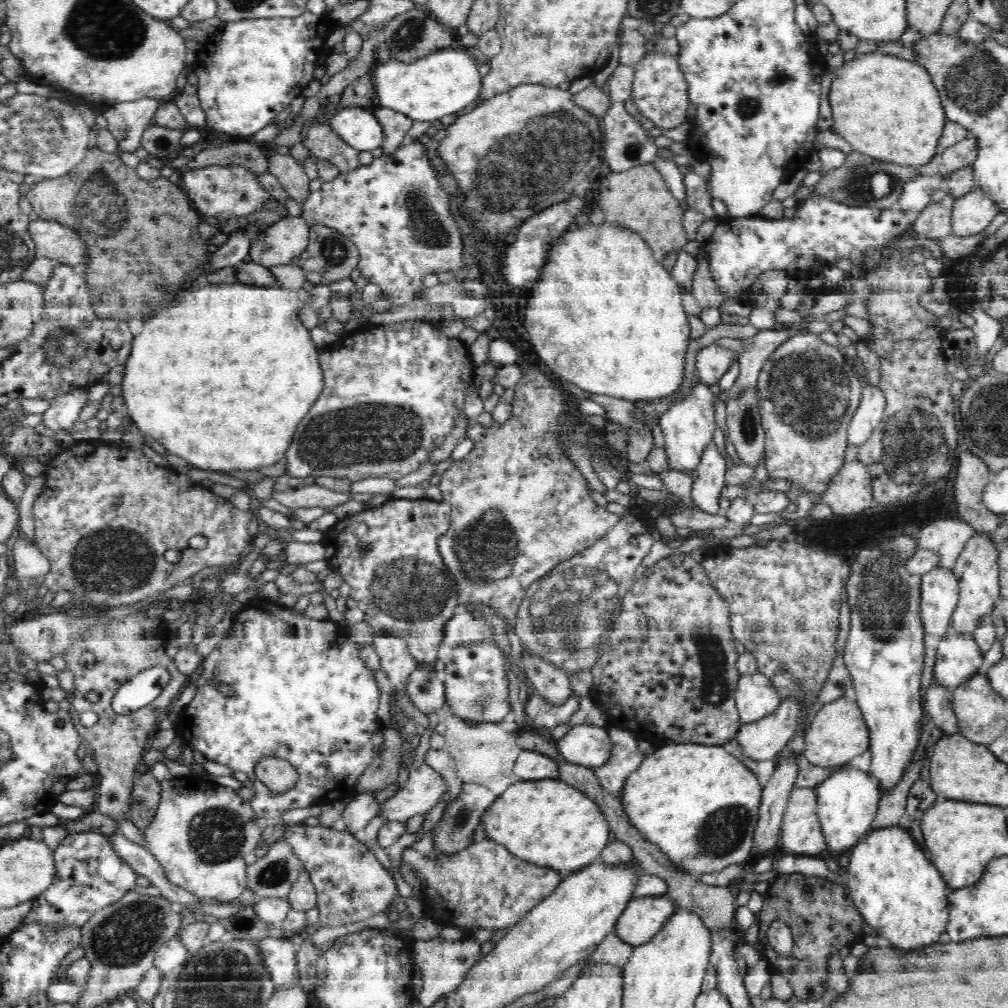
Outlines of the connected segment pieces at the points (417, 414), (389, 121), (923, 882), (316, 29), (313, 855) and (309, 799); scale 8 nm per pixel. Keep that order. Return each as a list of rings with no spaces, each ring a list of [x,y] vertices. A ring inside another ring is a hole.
[[[419,319],[372,328],[354,336],[341,336],[333,344],[321,348],[319,361],[325,385],[310,414],[298,424],[296,436],[286,452],[284,479],[313,476],[352,482],[364,478],[398,480],[418,470],[431,458],[432,450],[442,445],[460,418],[465,392],[476,367],[469,351],[459,339],[448,338],[438,327],[419,322]]]
[[[378,106],[373,111],[380,121],[381,127],[384,128],[385,138],[381,144],[382,150],[386,154],[391,153],[398,145],[403,143],[413,120],[391,108]]]
[[[898,824],[874,829],[872,834],[867,835],[864,842],[860,840],[853,848],[847,865],[845,881],[854,906],[882,944],[900,949],[914,949],[937,943],[942,932],[947,931],[949,894],[952,889],[946,884],[938,868],[934,868],[931,861],[928,861],[914,837]]]
[[[308,10],[294,18],[270,17],[223,22],[200,48],[191,64],[192,71],[198,76],[197,97],[205,114],[207,127],[230,138],[239,136],[241,139],[266,128],[278,114],[286,110],[286,106],[294,98],[302,95],[309,82],[316,79],[314,70],[321,65],[321,48],[331,31],[325,18]]]
[[[288,824],[283,839],[302,861],[303,870],[310,874],[311,883],[317,892],[319,922],[317,926],[336,928],[366,920],[384,912],[394,900],[398,888],[388,870],[376,860],[372,851],[354,835],[320,825]]]
[[[250,595],[250,596],[245,596],[245,597],[244,597],[244,598],[243,598],[243,602],[244,602],[244,605],[243,605],[243,607],[242,607],[242,609],[241,609],[241,610],[238,610],[238,611],[237,611],[237,612],[236,612],[236,613],[235,613],[235,616],[234,616],[234,617],[233,617],[233,621],[232,621],[232,622],[231,622],[231,626],[230,626],[230,629],[229,629],[229,630],[228,630],[228,634],[227,634],[227,637],[225,637],[225,638],[224,638],[224,639],[223,639],[223,640],[222,640],[222,641],[221,641],[221,642],[220,642],[220,643],[219,643],[219,644],[218,644],[218,645],[217,645],[217,647],[216,647],[216,648],[214,648],[214,650],[213,650],[213,651],[212,651],[212,652],[211,652],[211,653],[210,653],[210,654],[209,654],[209,655],[208,655],[208,656],[207,656],[207,657],[206,657],[206,658],[205,658],[205,659],[204,659],[204,660],[202,660],[202,662],[201,662],[201,665],[200,665],[200,668],[199,668],[199,671],[198,671],[198,673],[197,673],[197,675],[196,675],[196,676],[195,676],[195,680],[197,680],[197,681],[196,681],[196,682],[195,682],[195,684],[196,684],[196,695],[195,695],[195,696],[194,696],[194,699],[193,699],[193,700],[192,700],[192,702],[190,702],[190,704],[189,704],[189,705],[188,705],[188,706],[186,706],[186,708],[184,708],[184,710],[182,710],[182,711],[181,711],[181,712],[179,712],[179,714],[178,714],[178,719],[179,719],[179,720],[178,720],[178,724],[177,724],[177,726],[176,726],[176,729],[177,729],[177,732],[178,732],[178,733],[179,733],[179,735],[180,735],[180,738],[181,738],[181,739],[182,739],[182,740],[183,740],[183,741],[184,741],[184,742],[185,742],[185,743],[186,743],[186,744],[187,744],[187,745],[188,745],[188,746],[190,746],[190,747],[191,747],[191,748],[194,748],[194,749],[196,749],[196,750],[197,750],[197,751],[198,751],[198,752],[200,752],[200,753],[202,753],[202,755],[204,755],[204,757],[205,757],[205,758],[207,758],[207,760],[208,760],[208,761],[211,761],[211,760],[213,760],[213,761],[214,761],[214,762],[219,762],[219,763],[220,763],[220,764],[225,764],[225,765],[226,765],[226,766],[229,766],[229,767],[230,767],[230,768],[231,768],[231,769],[232,769],[232,770],[233,770],[233,771],[234,771],[234,770],[240,770],[240,772],[245,772],[245,773],[246,773],[246,774],[247,774],[247,775],[248,775],[248,778],[249,778],[249,780],[250,780],[250,782],[252,782],[252,788],[254,788],[254,796],[253,796],[253,798],[252,798],[252,799],[251,799],[251,800],[249,800],[249,804],[250,804],[250,805],[252,805],[252,806],[253,806],[253,810],[254,810],[254,811],[255,811],[255,812],[256,812],[256,814],[257,814],[257,816],[258,816],[258,817],[260,817],[260,818],[262,818],[262,819],[264,819],[264,820],[267,820],[267,821],[270,821],[270,822],[276,822],[276,821],[280,821],[280,818],[281,818],[281,816],[282,816],[282,814],[284,814],[284,813],[285,813],[285,812],[288,812],[288,810],[294,810],[294,809],[297,809],[297,808],[302,808],[302,809],[303,809],[303,808],[307,808],[307,806],[316,806],[316,804],[331,804],[331,803],[332,803],[332,802],[334,802],[334,801],[337,801],[337,800],[344,800],[344,798],[348,798],[348,796],[355,796],[355,795],[356,795],[356,794],[357,794],[357,790],[356,790],[356,784],[357,784],[357,782],[358,782],[358,778],[360,778],[360,776],[362,776],[362,774],[364,774],[364,770],[366,770],[366,768],[368,768],[368,766],[370,766],[370,765],[371,765],[371,763],[372,763],[372,760],[373,760],[373,759],[374,759],[374,757],[375,757],[375,756],[376,756],[376,754],[377,754],[377,752],[378,752],[378,750],[377,750],[377,749],[376,749],[376,748],[375,748],[375,747],[374,747],[374,746],[373,746],[373,745],[372,745],[372,740],[371,740],[371,738],[373,738],[373,735],[374,735],[374,734],[375,734],[375,732],[376,732],[376,731],[377,731],[377,730],[376,730],[376,724],[374,724],[374,723],[375,723],[375,721],[376,721],[376,720],[377,720],[377,717],[376,717],[376,714],[377,714],[377,713],[378,713],[378,708],[379,708],[379,705],[380,705],[380,700],[379,700],[379,699],[380,699],[380,696],[381,696],[381,695],[380,695],[380,692],[379,692],[379,687],[378,687],[378,684],[377,684],[377,683],[376,683],[376,677],[375,677],[375,673],[374,673],[374,672],[370,672],[370,671],[368,671],[368,670],[367,670],[367,668],[366,668],[366,664],[364,664],[364,661],[362,661],[362,659],[360,659],[360,655],[359,655],[359,646],[358,646],[358,645],[356,645],[356,643],[353,643],[353,642],[352,642],[352,640],[350,640],[350,639],[349,639],[349,638],[348,638],[348,636],[346,636],[346,634],[344,634],[344,629],[343,629],[343,627],[342,627],[342,625],[340,625],[340,624],[338,624],[338,623],[336,623],[336,622],[334,622],[334,621],[332,621],[332,620],[330,620],[330,619],[322,619],[322,620],[321,620],[321,621],[319,621],[319,620],[315,620],[315,619],[314,619],[314,618],[309,618],[309,617],[308,617],[308,616],[306,616],[306,615],[304,615],[304,610],[303,610],[303,603],[300,603],[300,604],[299,604],[299,605],[296,605],[296,606],[294,606],[294,607],[288,607],[288,606],[285,606],[285,605],[281,605],[281,604],[280,604],[280,603],[277,603],[277,601],[268,601],[268,600],[265,600],[265,599],[264,599],[264,598],[261,598],[261,597],[257,597],[257,596],[254,596],[254,595]],[[210,680],[212,680],[212,682],[216,682],[216,684],[218,684],[218,685],[221,685],[221,684],[226,684],[226,685],[230,685],[230,686],[231,686],[231,687],[232,687],[232,688],[233,688],[233,689],[234,689],[234,691],[235,691],[235,694],[234,694],[234,695],[233,695],[233,696],[232,696],[232,697],[224,697],[224,696],[223,696],[223,695],[222,695],[222,693],[220,693],[220,692],[219,692],[219,690],[218,690],[218,688],[216,688],[216,686],[214,686],[214,684],[210,684]],[[266,757],[276,757],[276,758],[281,758],[281,759],[282,759],[282,760],[286,760],[286,762],[290,762],[290,764],[292,764],[292,766],[294,766],[294,768],[296,768],[296,770],[297,770],[297,771],[298,771],[298,780],[297,780],[297,781],[296,781],[296,784],[295,784],[295,785],[294,785],[294,786],[293,786],[293,787],[292,787],[292,788],[290,788],[290,790],[286,790],[286,792],[283,792],[283,793],[273,793],[273,792],[272,792],[272,791],[270,791],[270,789],[269,789],[269,788],[268,788],[268,787],[267,787],[267,786],[266,786],[266,785],[265,785],[265,784],[264,784],[264,783],[263,783],[263,782],[260,782],[260,780],[258,780],[258,779],[257,779],[257,778],[256,778],[256,775],[255,775],[255,772],[254,772],[254,766],[256,766],[256,763],[257,763],[257,762],[258,762],[258,759],[261,759],[261,758],[266,758]]]

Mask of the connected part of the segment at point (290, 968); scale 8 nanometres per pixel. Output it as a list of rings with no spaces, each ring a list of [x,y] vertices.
[[[266,937],[258,940],[258,947],[265,954],[264,963],[275,986],[292,986],[296,978],[297,946],[287,938]]]

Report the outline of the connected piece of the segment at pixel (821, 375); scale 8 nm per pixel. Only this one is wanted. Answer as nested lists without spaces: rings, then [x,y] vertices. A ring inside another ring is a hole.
[[[806,330],[796,334],[789,340],[783,342],[778,348],[774,350],[766,360],[758,377],[758,382],[755,386],[755,396],[757,396],[757,406],[760,410],[762,417],[761,425],[766,433],[765,438],[765,452],[763,455],[763,461],[766,463],[768,475],[772,478],[790,478],[794,482],[794,486],[804,486],[806,492],[814,492],[816,486],[826,486],[828,482],[833,482],[833,479],[837,476],[844,464],[844,453],[848,446],[847,431],[852,418],[852,415],[856,412],[858,405],[861,401],[863,392],[863,381],[859,376],[854,374],[852,366],[846,364],[846,356],[841,348],[830,346],[830,344],[824,343],[820,339],[820,335],[812,334]]]

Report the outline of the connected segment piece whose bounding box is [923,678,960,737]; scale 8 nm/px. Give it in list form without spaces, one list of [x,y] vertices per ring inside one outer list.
[[[936,678],[932,680],[932,684],[926,690],[923,705],[930,714],[932,722],[940,728],[943,736],[950,737],[960,733],[958,728],[958,720],[955,716],[953,705],[951,702],[952,690],[942,687]]]

